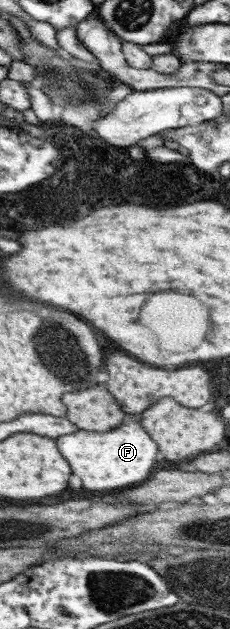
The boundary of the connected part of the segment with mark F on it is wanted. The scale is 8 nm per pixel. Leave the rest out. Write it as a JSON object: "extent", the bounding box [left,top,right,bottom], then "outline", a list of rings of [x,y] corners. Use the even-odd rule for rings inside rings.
{"extent":[54,423,157,494],"outline":[[[122,423],[114,429],[105,432],[95,432],[77,429],[75,434],[65,434],[54,440],[56,448],[61,457],[67,462],[70,474],[77,476],[81,480],[83,490],[103,494],[105,492],[115,492],[119,489],[129,489],[148,480],[153,472],[153,466],[157,462],[157,446],[155,442],[143,430],[139,423]]]}

